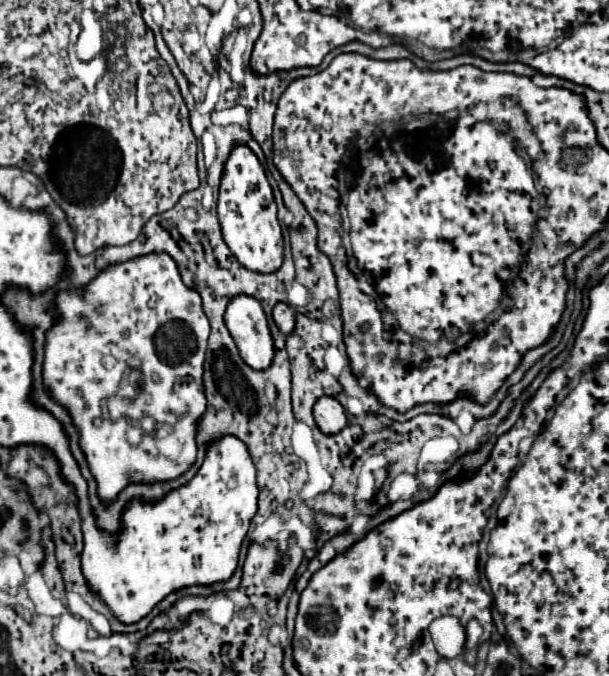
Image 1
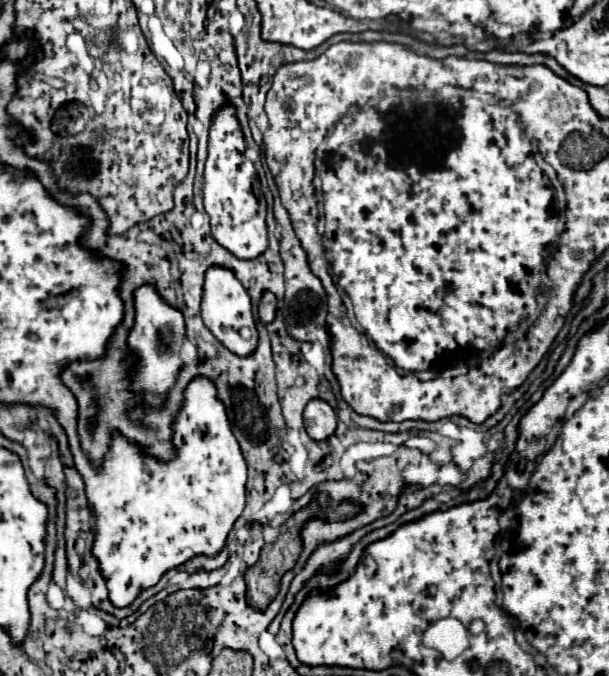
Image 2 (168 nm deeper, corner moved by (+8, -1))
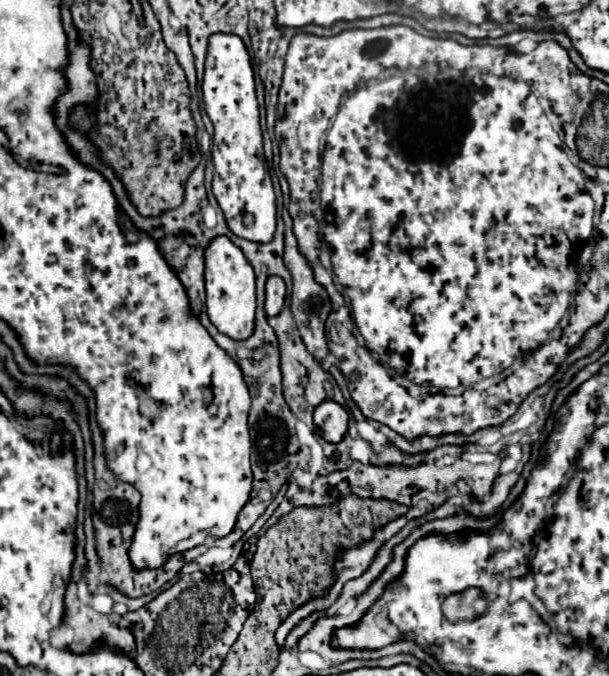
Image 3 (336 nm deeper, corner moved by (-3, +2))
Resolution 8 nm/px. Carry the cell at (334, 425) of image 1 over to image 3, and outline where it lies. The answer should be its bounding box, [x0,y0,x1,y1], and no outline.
[313,400,348,444]

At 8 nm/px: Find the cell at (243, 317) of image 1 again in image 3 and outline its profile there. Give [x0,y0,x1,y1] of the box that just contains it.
[205,236,255,340]

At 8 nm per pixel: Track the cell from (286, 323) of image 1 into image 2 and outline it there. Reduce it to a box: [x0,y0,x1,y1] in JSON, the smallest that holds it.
[258,293,276,323]

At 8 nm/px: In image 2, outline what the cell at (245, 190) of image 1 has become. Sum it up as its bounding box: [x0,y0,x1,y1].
[204,105,268,259]

